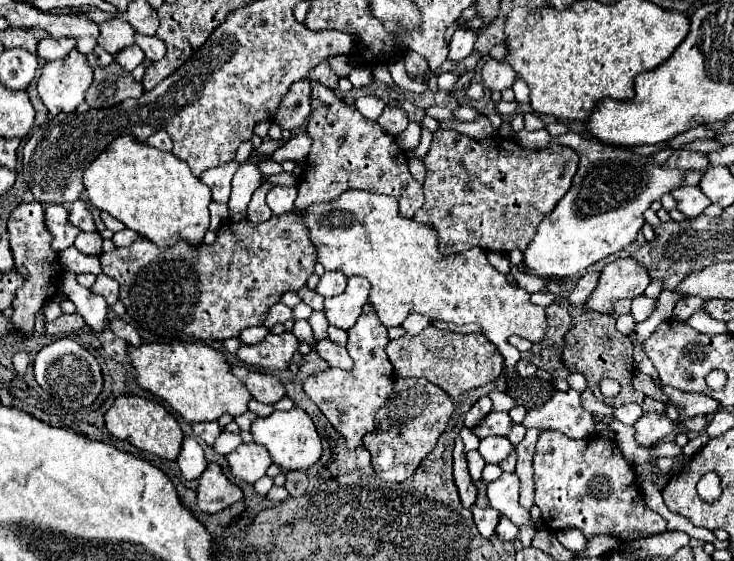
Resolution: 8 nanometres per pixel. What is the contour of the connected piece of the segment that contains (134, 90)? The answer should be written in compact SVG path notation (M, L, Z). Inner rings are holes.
M116 61L106 67L94 69L94 81L90 89L84 93L86 103L94 109L114 107L130 97L140 97L144 93L142 83L138 83L132 73L124 71Z

